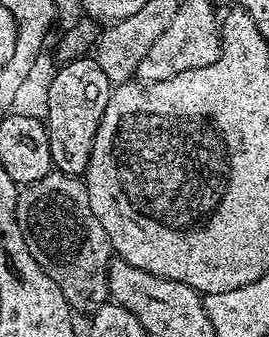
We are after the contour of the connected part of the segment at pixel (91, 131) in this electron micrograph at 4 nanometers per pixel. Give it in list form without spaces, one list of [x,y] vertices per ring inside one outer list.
[[[94,57],[74,59],[73,62],[65,63],[57,69],[59,71],[55,73],[54,80],[51,81],[50,88],[46,91],[46,115],[44,114],[46,129],[50,133],[53,170],[59,171],[62,175],[82,177],[85,176],[88,161],[92,157],[92,145],[96,141],[96,129],[100,129],[104,109],[108,109],[112,84]]]

